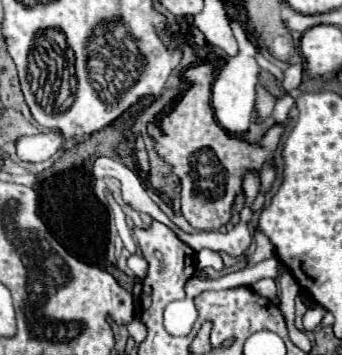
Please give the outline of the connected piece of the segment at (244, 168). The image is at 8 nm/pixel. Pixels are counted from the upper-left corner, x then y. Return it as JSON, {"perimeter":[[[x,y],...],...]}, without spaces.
{"perimeter":[[[209,53],[201,63],[195,63],[189,69],[185,69],[181,73],[181,77],[189,83],[187,91],[175,101],[171,111],[159,119],[159,123],[149,123],[147,125],[147,133],[153,139],[153,147],[155,147],[157,155],[171,165],[171,173],[175,177],[179,177],[179,181],[181,181],[181,213],[199,231],[217,231],[221,225],[227,225],[231,221],[235,199],[237,199],[237,195],[243,193],[245,175],[247,173],[261,173],[265,163],[275,167],[275,151],[277,151],[277,145],[281,141],[283,131],[289,125],[289,119],[283,121],[283,123],[271,125],[255,145],[237,137],[237,135],[227,133],[215,121],[213,109],[211,109],[211,83],[213,83],[213,77],[215,77],[215,67],[213,65],[217,61],[219,61],[219,57],[215,53]]]}

